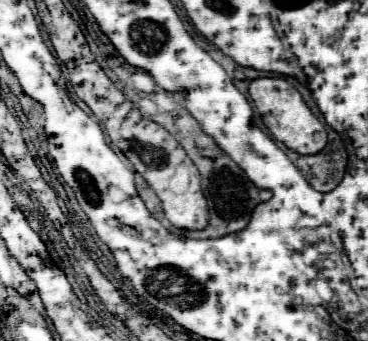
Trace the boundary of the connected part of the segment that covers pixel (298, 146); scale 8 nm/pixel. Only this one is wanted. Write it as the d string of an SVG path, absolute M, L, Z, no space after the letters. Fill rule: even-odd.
M283 77L253 79L249 85L249 95L255 101L257 111L261 113L265 127L271 131L275 139L285 143L289 149L301 155L315 155L327 145L327 131L323 123L311 113L301 93L293 85L289 85Z

